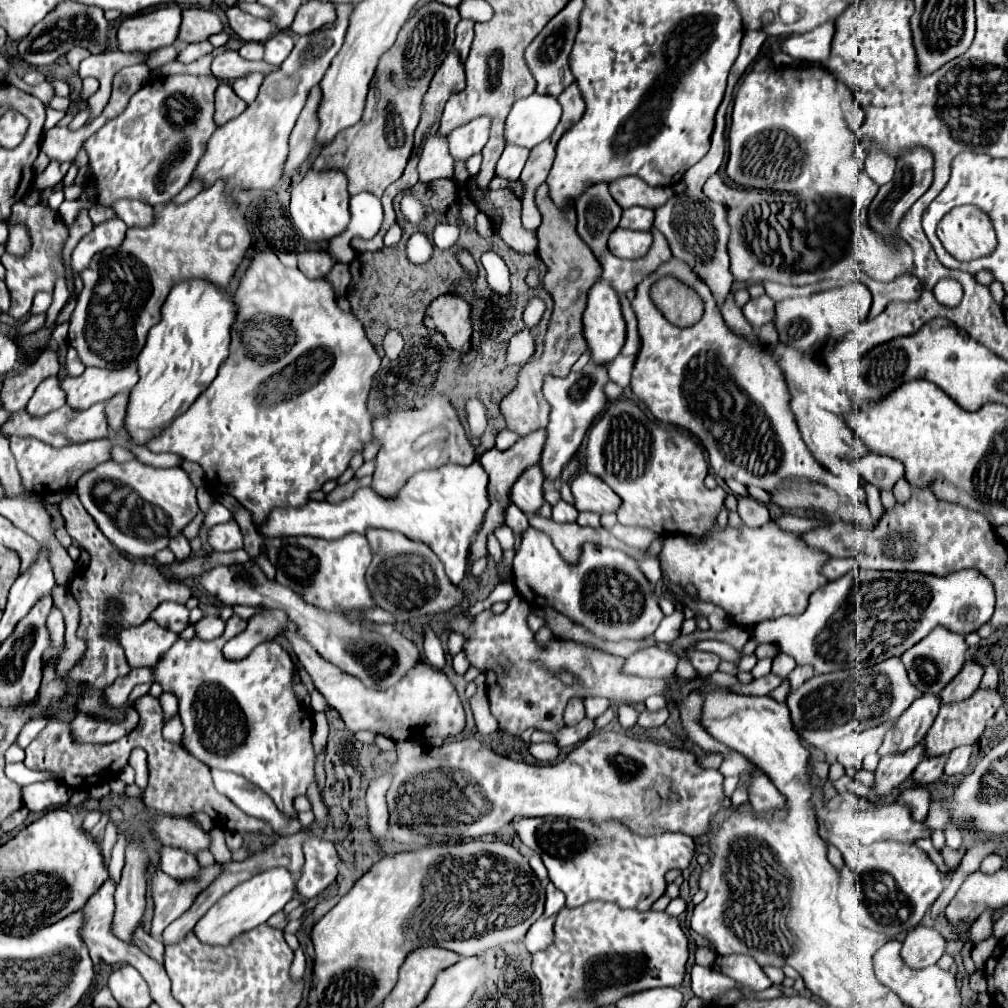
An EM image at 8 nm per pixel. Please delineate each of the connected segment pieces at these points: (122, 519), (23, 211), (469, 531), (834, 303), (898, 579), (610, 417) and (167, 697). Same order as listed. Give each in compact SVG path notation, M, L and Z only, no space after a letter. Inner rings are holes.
M109 460L99 464L77 482L77 496L107 540L133 556L151 558L155 552L167 548L169 540L181 534L199 514L197 486L183 468L155 468L139 460L123 464Z
M15 202L13 204L13 214L11 214L9 222L11 224L17 224L17 222L25 224L29 228L29 234L31 234L31 240L33 240L33 248L29 250L27 256L15 258L15 256L3 254L3 258L1 258L1 264L7 270L5 284L7 284L9 292L11 292L9 316L21 318L21 316L25 316L31 310L31 302L33 302L35 292L39 292L39 290L53 292L55 280L57 278L65 278L63 248L65 248L65 242L69 238L69 228L63 222L63 218L59 216L59 212L55 212L55 210L51 210L51 208L43 206L43 204L29 206L25 202Z
M479 462L471 466L447 464L437 470L417 472L395 496L381 496L373 488L359 488L351 498L331 504L327 500L309 500L303 508L275 508L259 532L265 538L273 536L313 536L323 540L335 540L349 532L365 534L367 528L385 528L401 532L411 540L427 544L439 560L445 564L445 574L453 584L459 584L465 576L469 544L483 524L487 500L487 472Z
M851 282L841 288L831 288L803 298L787 298L775 304L775 326L779 332L779 342L795 350L807 350L827 338L843 338L847 330L855 328L867 318L871 306L871 292L861 282Z
M965 568L965 570L959 570L959 572L951 572L947 576L931 576L931 574L923 574L923 572L891 572L891 570L853 570L849 572L847 576L839 578L839 580L833 580L833 582L827 582L825 586L817 588L813 592L813 596L809 598L809 606L803 614L797 614L797 616L781 616L777 620L765 620L765 622L759 622L755 626L755 632L751 636L755 636L755 640L759 644L777 644L781 652L793 656L797 660L797 664L809 664L815 668L815 674L827 674L827 672L837 672L841 668L867 668L871 664L879 664L891 656L901 656L905 650L909 650L913 644L917 644L919 640L923 640L937 624L957 632L957 634L969 634L973 630L977 630L979 626L983 626L985 622L989 622L989 618L993 616L993 610L995 610L995 588L991 588L991 580L987 580L981 572L975 572L975 568Z
M617 400L609 404L601 418L591 426L585 446L585 470L599 476L621 498L621 506L617 510L621 524L643 526L659 536L703 536L713 526L715 514L721 510L725 500L723 490L709 490L703 484L709 470L703 448L687 432L659 424L649 412L641 410L631 400Z
M163 692L159 700L161 700L163 712L165 712L165 720L169 720L171 716L175 716L175 714L177 714L177 698L175 698L173 694L169 694L169 692Z

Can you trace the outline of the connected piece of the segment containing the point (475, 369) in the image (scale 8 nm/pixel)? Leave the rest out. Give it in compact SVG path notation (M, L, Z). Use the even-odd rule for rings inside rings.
M465 224L461 228L461 238L453 248L447 250L435 250L431 260L427 264L411 264L405 256L405 240L401 240L393 248L383 248L379 252L365 252L357 254L355 260L349 264L351 268L351 284L349 284L349 302L353 314L363 322L369 340L373 342L377 354L381 356L383 364L381 370L373 378L373 388L369 396L369 410L373 416L379 416L387 410L395 408L413 408L421 406L423 398L433 394L449 394L449 400L469 400L477 398L487 408L487 430L475 438L473 444L477 448L477 456L487 452L491 446L495 446L495 436L505 428L505 420L499 410L499 402L505 394L509 394L515 386L519 366L503 362L503 352L507 358L507 346L513 334L525 328L521 314L525 310L525 304L533 296L541 296L547 302L547 310L539 322L539 326L531 328L531 334L535 340L543 342L551 312L553 312L553 300L551 294L539 286L535 290L527 288L525 276L529 268L537 268L541 274L545 274L545 262L539 256L533 254L517 254L513 252L497 234L497 224L493 226L491 238L481 238L475 228L467 228ZM459 250L471 250L471 256L475 258L479 266L479 274L473 278L463 270L463 266L457 262ZM487 250L503 252L503 260L509 266L511 272L511 292L517 298L517 302L511 302L509 296L497 294L485 280L485 270L479 262L479 256ZM441 294L457 294L457 296L473 296L473 348L467 354L455 352L449 348L445 338L437 330L425 328L425 312L429 304L441 296ZM387 330L399 330L405 340L405 354L403 358L397 358L395 362L389 362L383 354L381 342Z

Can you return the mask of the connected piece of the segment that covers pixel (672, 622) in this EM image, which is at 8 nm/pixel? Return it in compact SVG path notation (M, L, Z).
M675 610L671 616L665 616L663 620L661 620L661 624L659 624L659 628L655 630L655 634L653 634L653 638L655 638L655 642L659 644L659 642L667 642L667 644L671 644L671 642L675 642L679 636L681 636L681 612L679 610Z

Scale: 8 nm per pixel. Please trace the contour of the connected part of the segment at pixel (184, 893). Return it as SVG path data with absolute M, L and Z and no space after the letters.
M215 864L211 868L201 868L201 876L197 882L181 884L173 880L171 876L157 872L153 876L153 900L155 900L155 916L153 916L153 928L151 936L161 940L163 930L177 920L183 912L187 912L197 898L197 894L215 878L219 876L221 864Z

